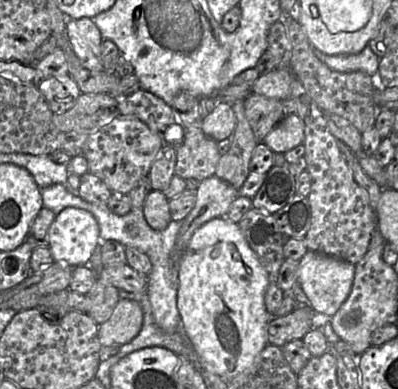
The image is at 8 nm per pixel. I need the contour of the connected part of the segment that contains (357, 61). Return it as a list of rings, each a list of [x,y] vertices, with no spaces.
[[[369,46],[357,54],[327,55],[314,47],[312,51],[320,61],[337,72],[362,71],[374,77],[378,71],[380,58]]]

